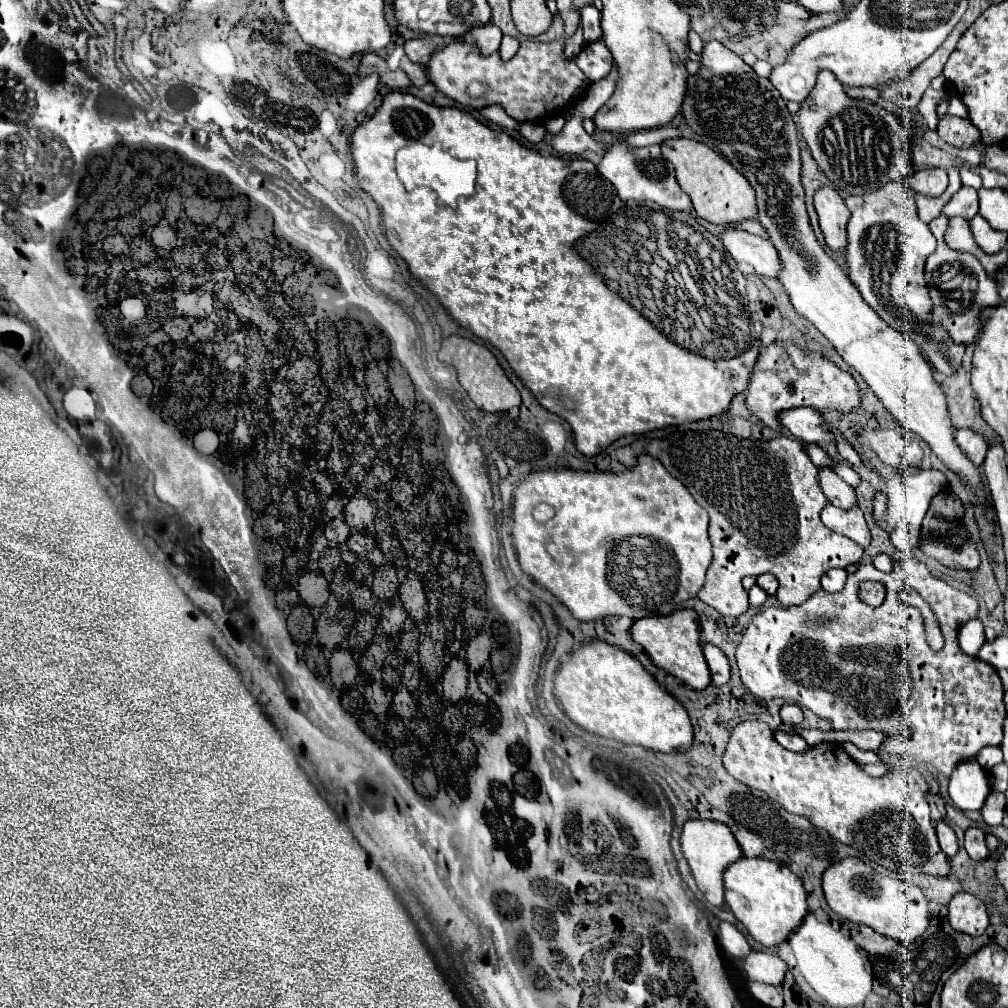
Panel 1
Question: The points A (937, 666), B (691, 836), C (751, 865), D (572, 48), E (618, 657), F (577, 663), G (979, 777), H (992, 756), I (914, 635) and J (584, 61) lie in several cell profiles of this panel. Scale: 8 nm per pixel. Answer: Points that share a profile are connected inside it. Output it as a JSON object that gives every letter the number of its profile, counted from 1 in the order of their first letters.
{"A":1,"B":2,"C":3,"D":4,"E":5,"F":5,"G":6,"H":7,"I":1,"J":8}

